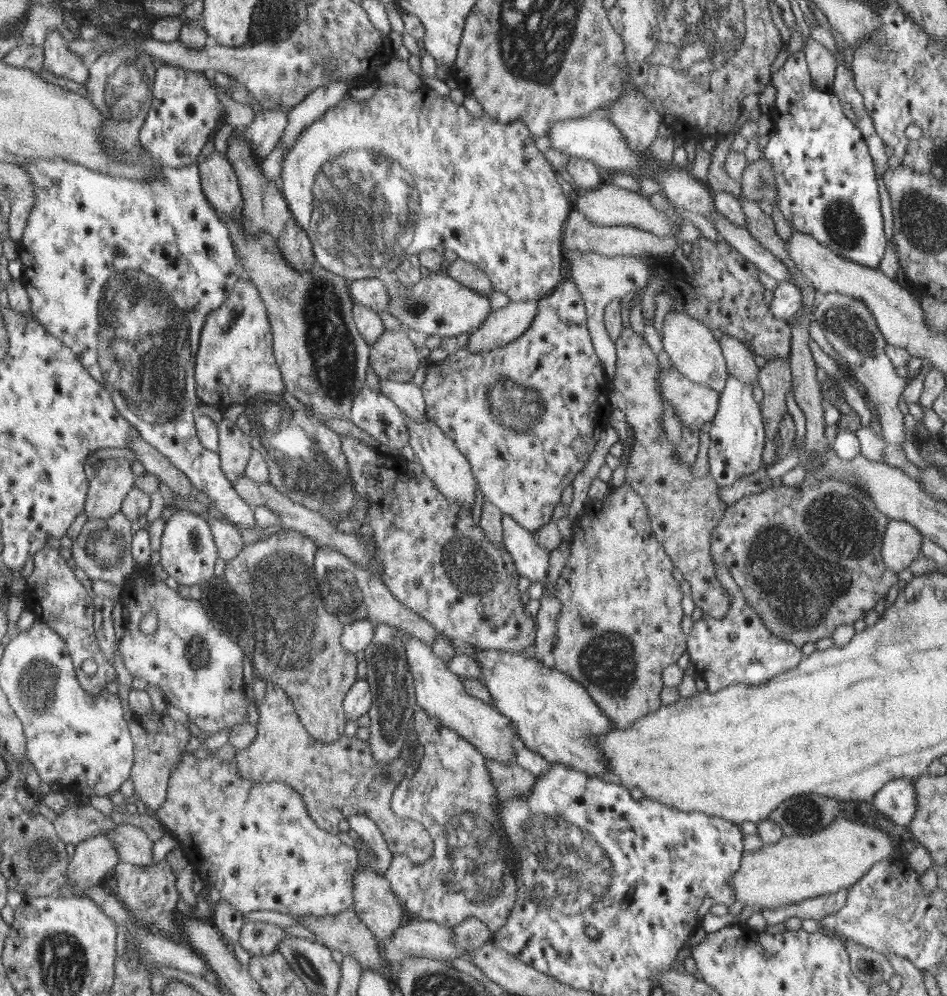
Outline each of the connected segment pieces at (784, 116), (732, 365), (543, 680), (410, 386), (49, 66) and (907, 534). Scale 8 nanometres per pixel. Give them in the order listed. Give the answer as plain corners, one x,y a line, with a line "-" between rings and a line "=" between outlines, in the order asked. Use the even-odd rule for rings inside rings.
797,50
788,56
784,66
772,75
772,80
777,94
774,108
768,114
774,122
774,129
762,156
769,162
775,176
778,188
776,202
780,212
794,229
814,237
840,258
860,266
879,268
886,250
884,218
880,211
882,192
878,191
874,162
860,129
844,115
833,92
818,90
811,85
804,50
=
729,335
720,338
723,355
727,361
727,370
730,376
743,379
744,382
751,382
754,388
759,388
759,368
754,359
754,354
742,343
=
480,649
475,652
475,660
482,667
482,678
479,680
482,680
489,690
495,708
514,723
520,742
525,748
540,754
549,763
564,764
594,778
613,779
607,756
604,756
604,751
596,744
596,738
598,735
614,731
616,726
606,714
603,714
602,707
588,694
581,683
563,671
544,666
538,658
527,657
521,653
=
380,379
381,394
392,400
400,411
413,421
426,419
426,404
421,387
413,382
396,382
=
56,28
47,36
43,44
43,66
44,70
64,76
72,82
85,84
89,79
88,64
71,52
64,40
62,29
=
889,520
882,540
881,555
888,569
899,573
921,553
923,536
909,522

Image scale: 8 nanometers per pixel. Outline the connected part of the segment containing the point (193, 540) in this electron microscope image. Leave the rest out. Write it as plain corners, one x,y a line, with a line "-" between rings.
176,510
175,513
168,515
161,538
159,563
180,586
200,584
215,577
214,562
219,555
211,531
209,523
192,511

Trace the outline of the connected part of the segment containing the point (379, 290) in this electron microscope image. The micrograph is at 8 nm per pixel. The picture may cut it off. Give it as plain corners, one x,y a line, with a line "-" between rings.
378,277
352,280
351,299
354,299
356,304
362,304
378,314
387,311
391,303
387,286

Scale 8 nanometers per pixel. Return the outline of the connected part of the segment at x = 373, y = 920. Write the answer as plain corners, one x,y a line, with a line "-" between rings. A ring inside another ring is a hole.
359,865
355,870
354,904
351,908
381,942
392,938
395,930
406,923
406,920
404,920
404,910
402,910
402,902
398,902
398,898
390,890
390,884
384,878
384,875
378,874
374,866
363,867

